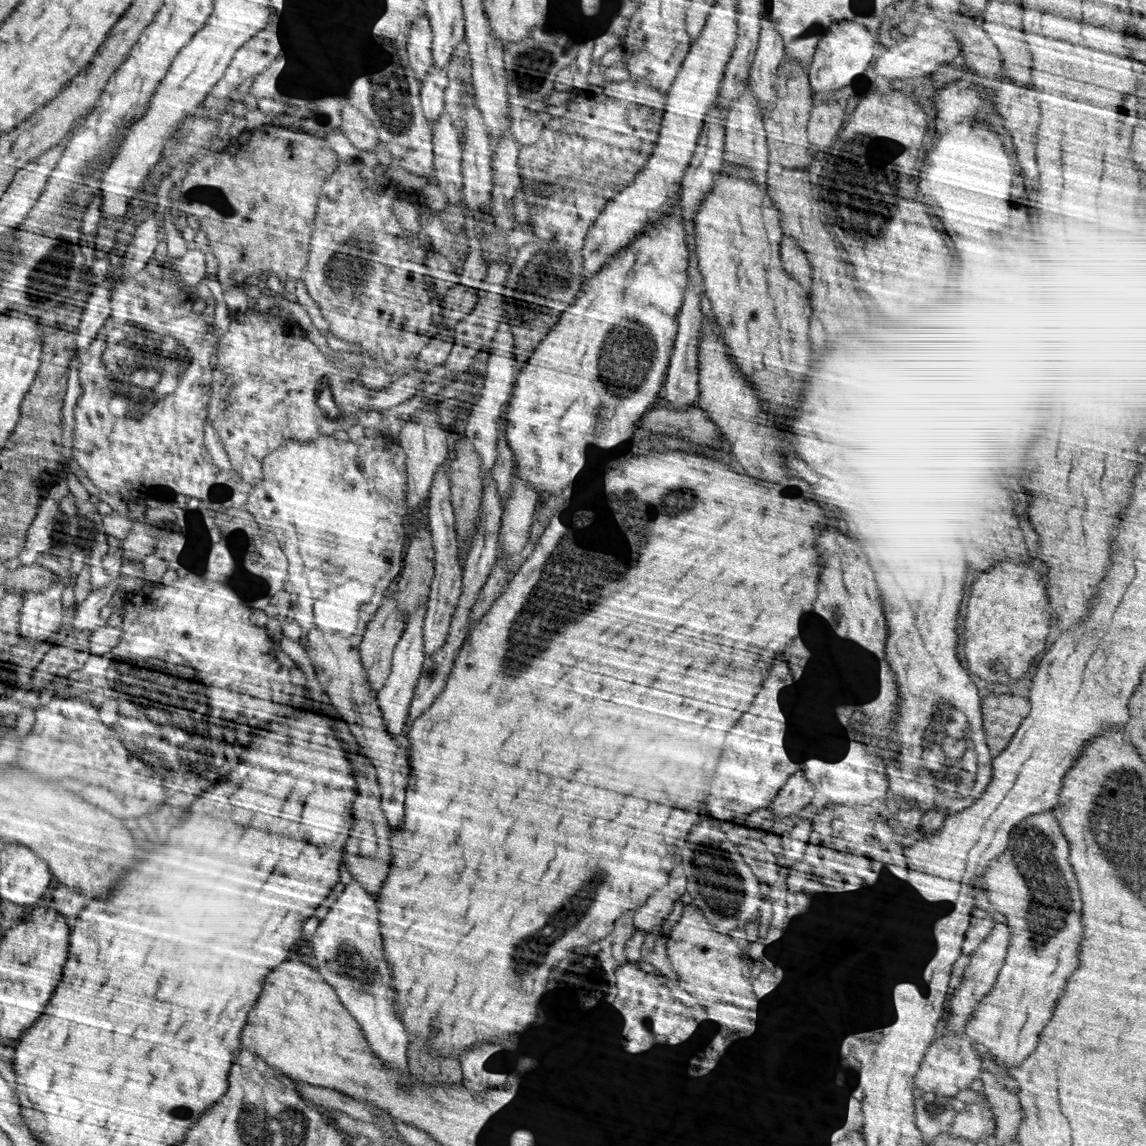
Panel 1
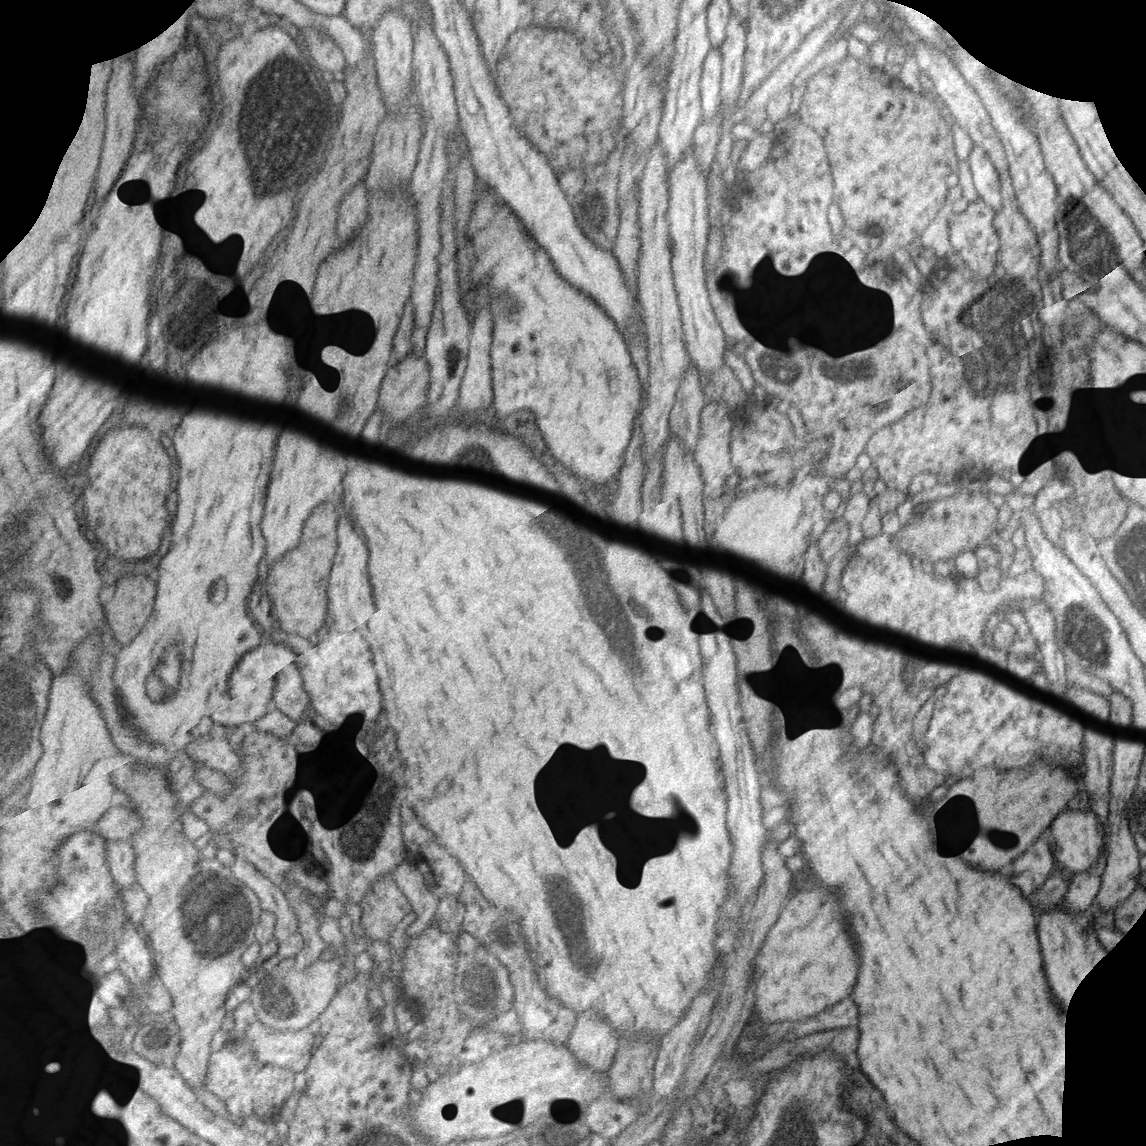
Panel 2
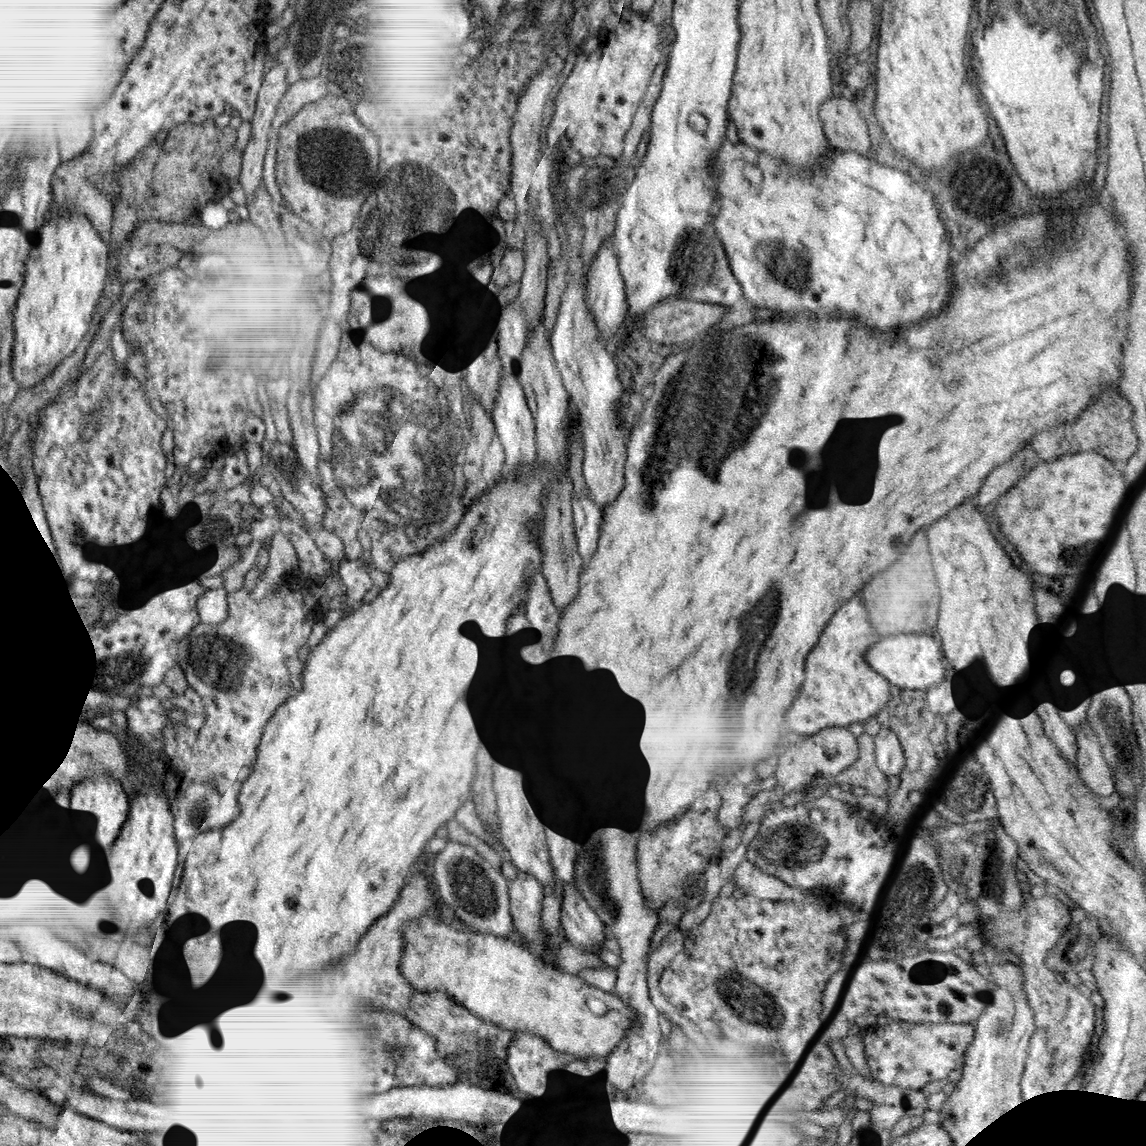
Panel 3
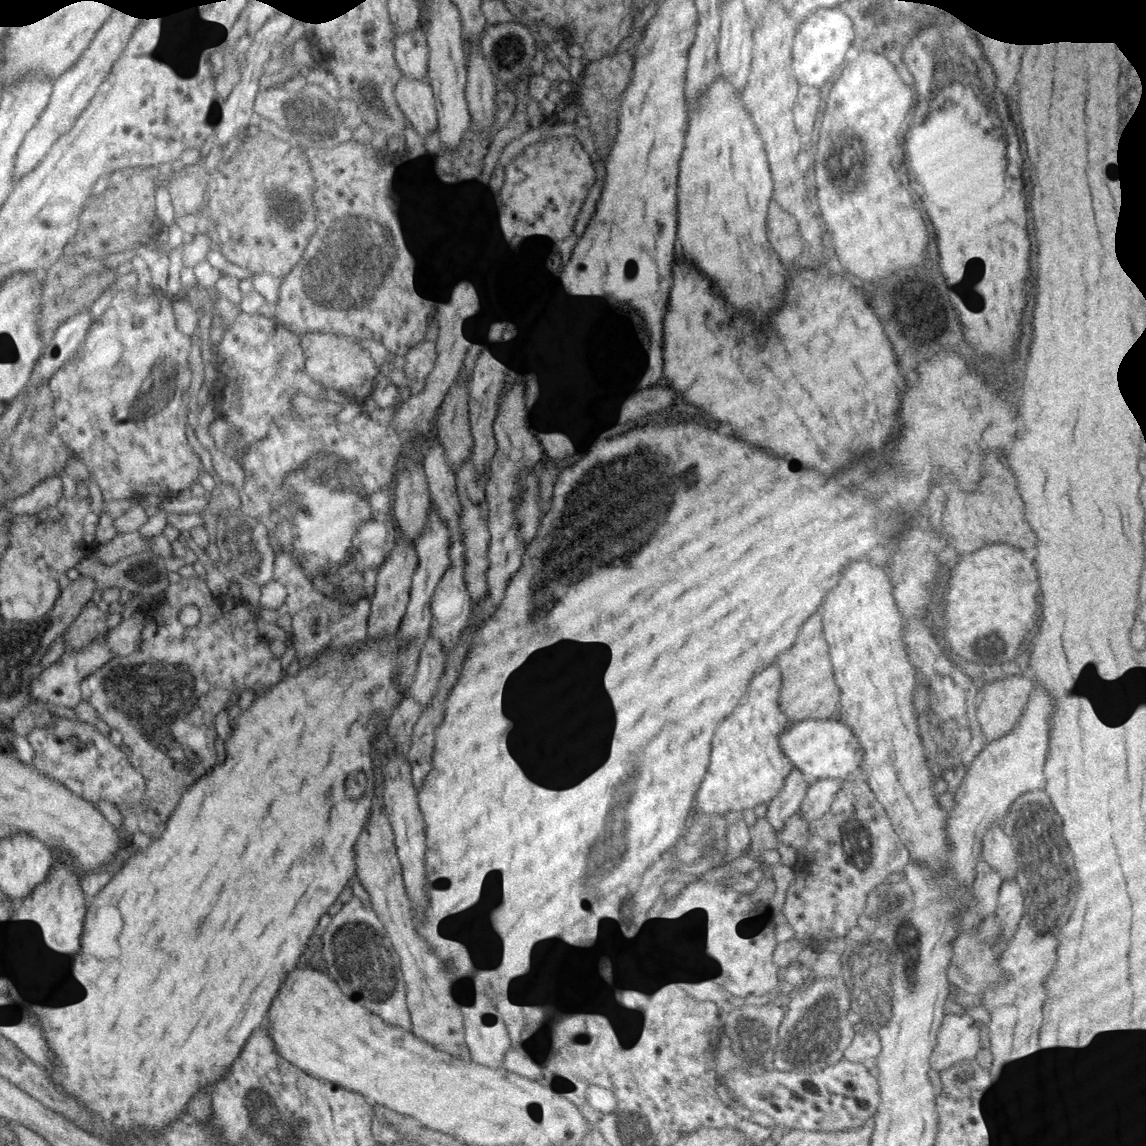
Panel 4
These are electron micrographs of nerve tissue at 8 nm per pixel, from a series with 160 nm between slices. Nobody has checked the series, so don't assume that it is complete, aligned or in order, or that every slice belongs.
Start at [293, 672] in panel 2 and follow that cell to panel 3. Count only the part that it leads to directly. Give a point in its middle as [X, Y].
[888, 754]

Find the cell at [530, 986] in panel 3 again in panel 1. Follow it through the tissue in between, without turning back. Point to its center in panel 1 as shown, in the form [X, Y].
[298, 1026]

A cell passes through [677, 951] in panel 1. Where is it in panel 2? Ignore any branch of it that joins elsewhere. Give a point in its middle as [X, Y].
[385, 906]

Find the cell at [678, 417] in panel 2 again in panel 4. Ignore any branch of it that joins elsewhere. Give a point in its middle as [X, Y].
[427, 678]

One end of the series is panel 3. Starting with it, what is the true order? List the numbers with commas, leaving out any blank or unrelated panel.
3, 4, 1, 2

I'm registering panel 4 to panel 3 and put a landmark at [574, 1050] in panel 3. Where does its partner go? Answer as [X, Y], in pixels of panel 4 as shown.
[463, 1128]

